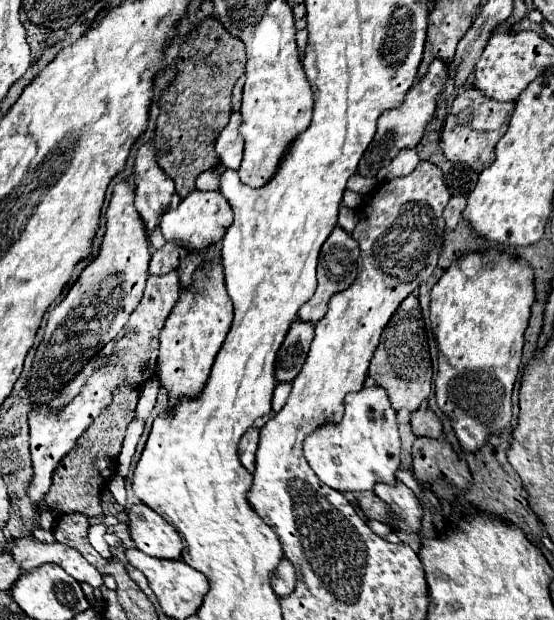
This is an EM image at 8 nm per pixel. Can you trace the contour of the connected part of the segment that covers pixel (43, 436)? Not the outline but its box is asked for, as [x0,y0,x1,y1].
[28,269,180,505]

